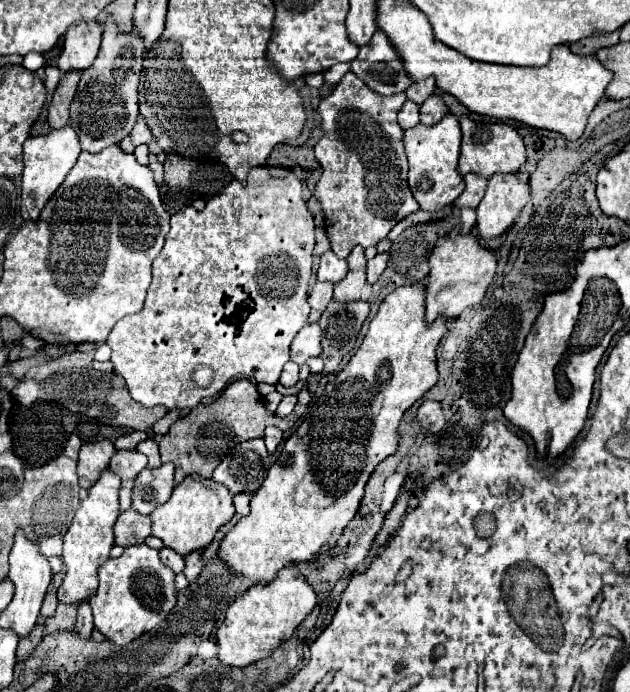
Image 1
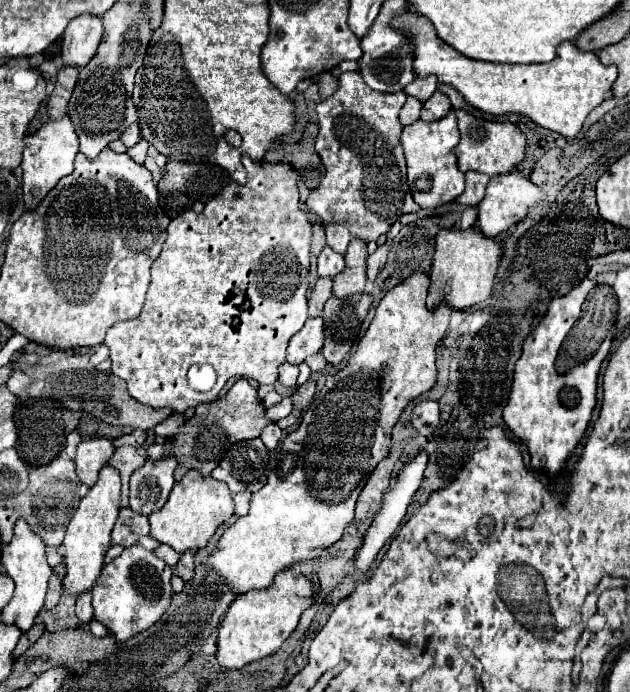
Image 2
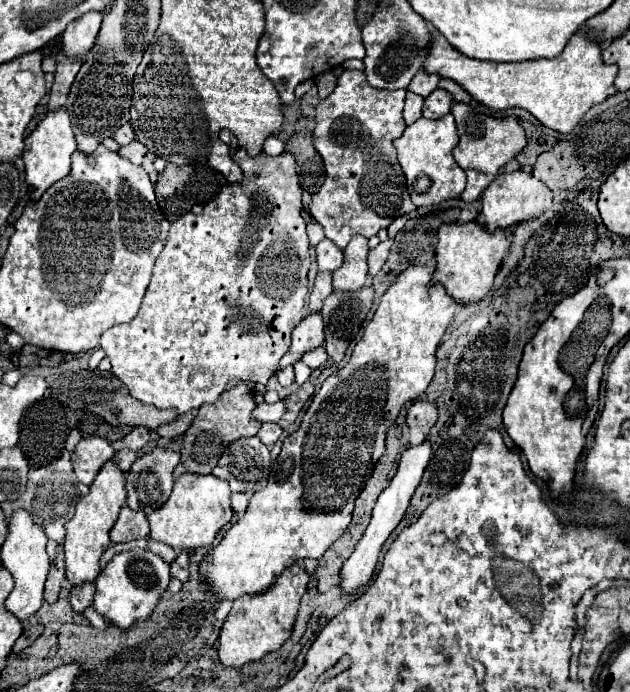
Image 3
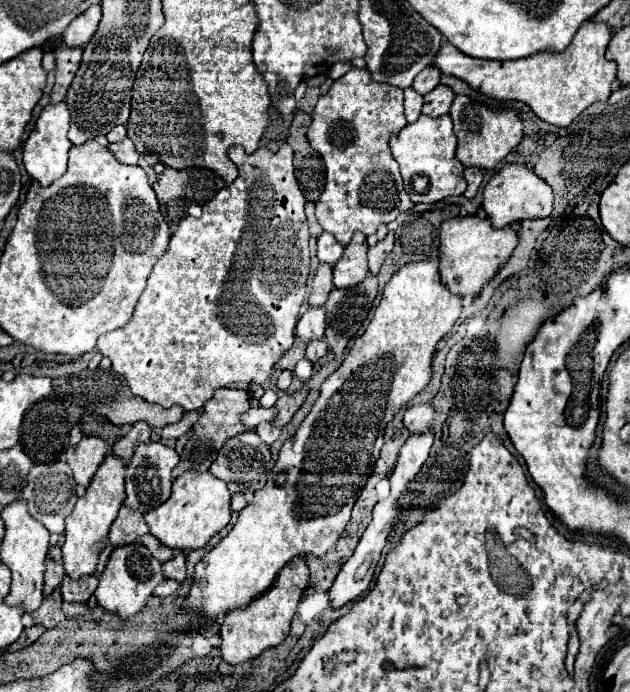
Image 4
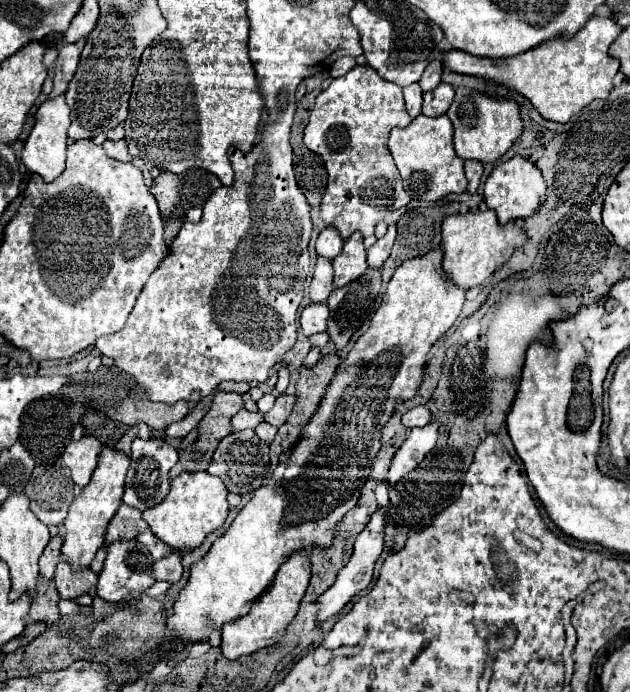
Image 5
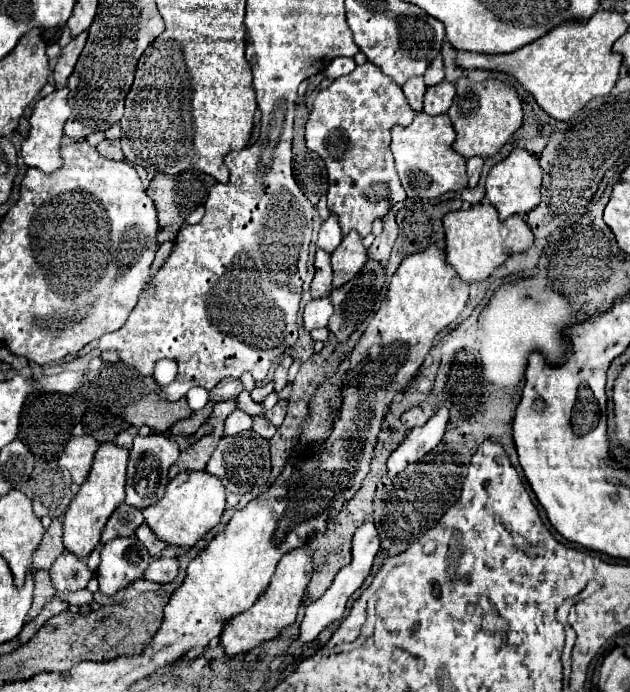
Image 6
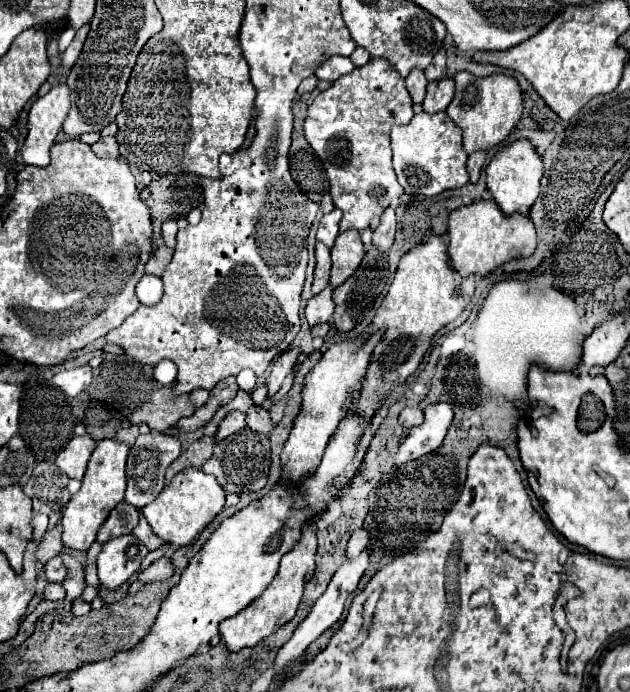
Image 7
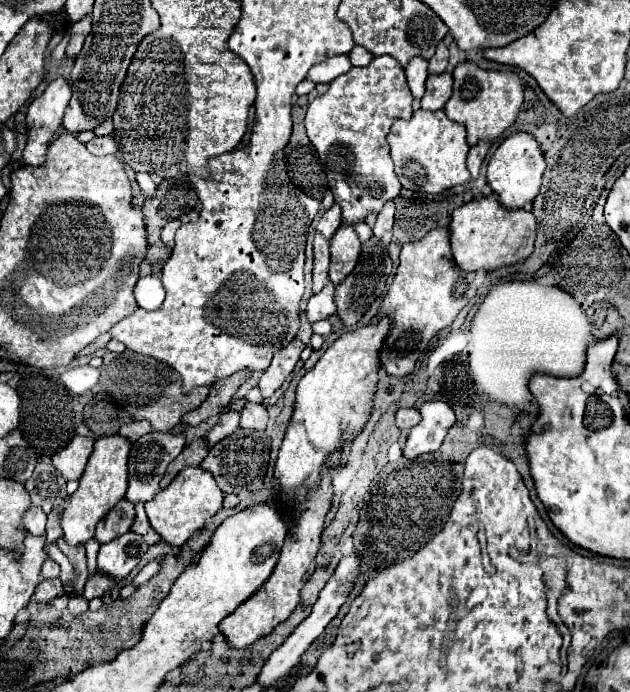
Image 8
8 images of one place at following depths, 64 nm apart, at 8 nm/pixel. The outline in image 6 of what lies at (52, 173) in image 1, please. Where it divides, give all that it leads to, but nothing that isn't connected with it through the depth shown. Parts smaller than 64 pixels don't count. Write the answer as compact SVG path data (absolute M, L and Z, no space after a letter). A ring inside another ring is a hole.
M66 88L54 90L52 94L48 94L46 98L42 98L34 106L34 112L30 116L32 128L30 128L28 138L22 144L22 158L24 158L26 166L38 168L38 170L42 170L46 174L52 174L52 172L56 172L62 166L62 158L60 158L60 146L62 146L62 138L64 138L62 128L64 128L66 120L70 118L70 108L68 108L66 96L68 96Z

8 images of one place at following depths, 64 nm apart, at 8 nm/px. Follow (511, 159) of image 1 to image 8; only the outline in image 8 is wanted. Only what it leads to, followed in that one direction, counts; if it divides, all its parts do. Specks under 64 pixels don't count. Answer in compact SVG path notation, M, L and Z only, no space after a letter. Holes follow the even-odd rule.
M464 62L454 68L454 94L444 106L444 112L450 120L466 126L466 140L470 146L478 142L494 142L508 130L520 112L524 102L524 86L516 72L482 72L478 66Z

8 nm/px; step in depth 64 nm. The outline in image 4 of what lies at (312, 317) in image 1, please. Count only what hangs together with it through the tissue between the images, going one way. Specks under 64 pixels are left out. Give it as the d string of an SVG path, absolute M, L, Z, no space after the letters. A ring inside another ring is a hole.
M320 264L314 282L312 282L312 292L308 296L308 304L310 306L324 306L330 290L334 288L332 284L332 268L328 268L328 264Z

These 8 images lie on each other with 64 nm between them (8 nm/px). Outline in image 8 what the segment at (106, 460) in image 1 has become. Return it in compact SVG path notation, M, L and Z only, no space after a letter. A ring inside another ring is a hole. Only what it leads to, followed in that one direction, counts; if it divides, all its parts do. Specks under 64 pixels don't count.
M76 436L64 450L52 456L52 464L62 472L66 480L78 480L86 468L92 448L94 448L94 438Z

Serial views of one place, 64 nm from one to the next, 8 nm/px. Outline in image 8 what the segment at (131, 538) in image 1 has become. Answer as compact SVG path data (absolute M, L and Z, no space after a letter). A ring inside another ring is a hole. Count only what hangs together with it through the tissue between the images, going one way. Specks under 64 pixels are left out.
M120 500L110 512L108 516L104 516L104 520L100 520L98 528L96 528L96 540L100 544L114 540L116 536L122 536L126 532L130 532L134 524L134 504L128 500Z

